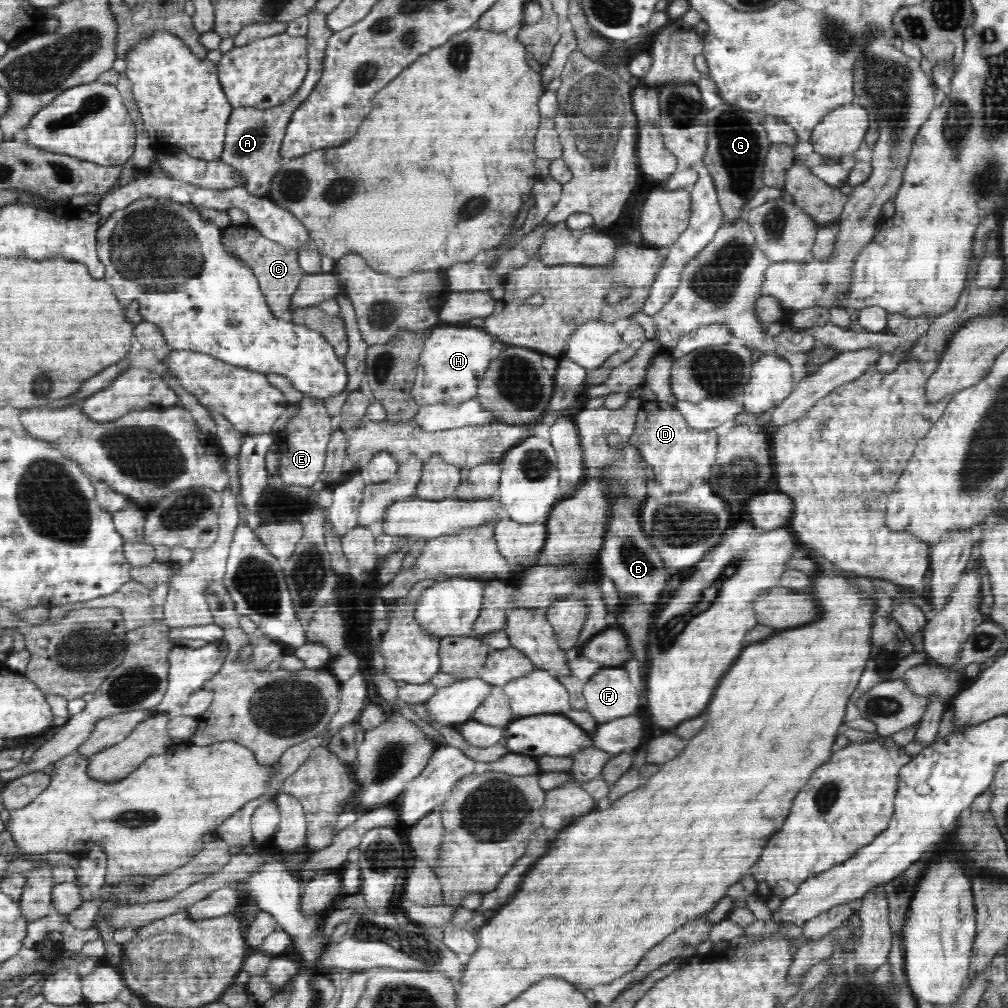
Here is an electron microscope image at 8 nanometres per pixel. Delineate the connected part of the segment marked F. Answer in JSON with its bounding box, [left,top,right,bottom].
[583,667,641,723]

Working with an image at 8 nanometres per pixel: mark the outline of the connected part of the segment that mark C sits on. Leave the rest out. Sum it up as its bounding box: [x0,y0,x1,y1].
[221,224,306,317]

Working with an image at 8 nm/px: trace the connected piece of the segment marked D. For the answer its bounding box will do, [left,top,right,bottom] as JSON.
[629,402,719,492]

